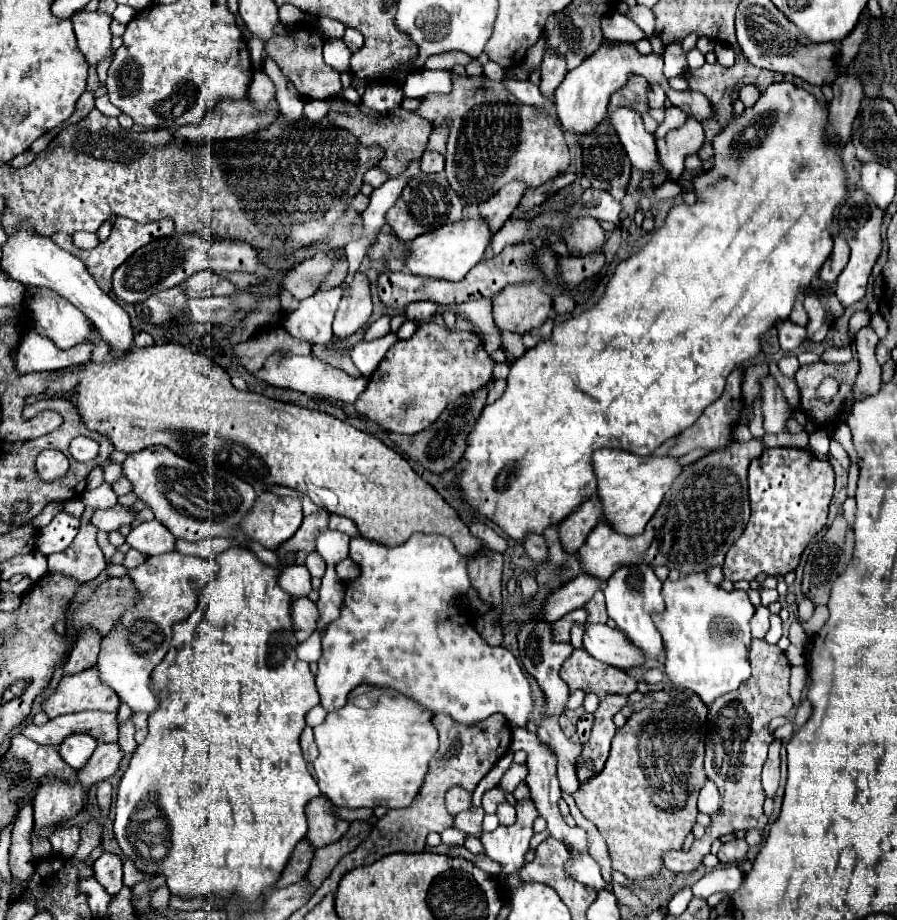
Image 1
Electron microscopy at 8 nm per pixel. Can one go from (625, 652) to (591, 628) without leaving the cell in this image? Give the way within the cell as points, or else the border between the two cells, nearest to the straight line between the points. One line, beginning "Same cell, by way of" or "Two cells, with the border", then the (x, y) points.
Same cell, by way of (608, 637)

